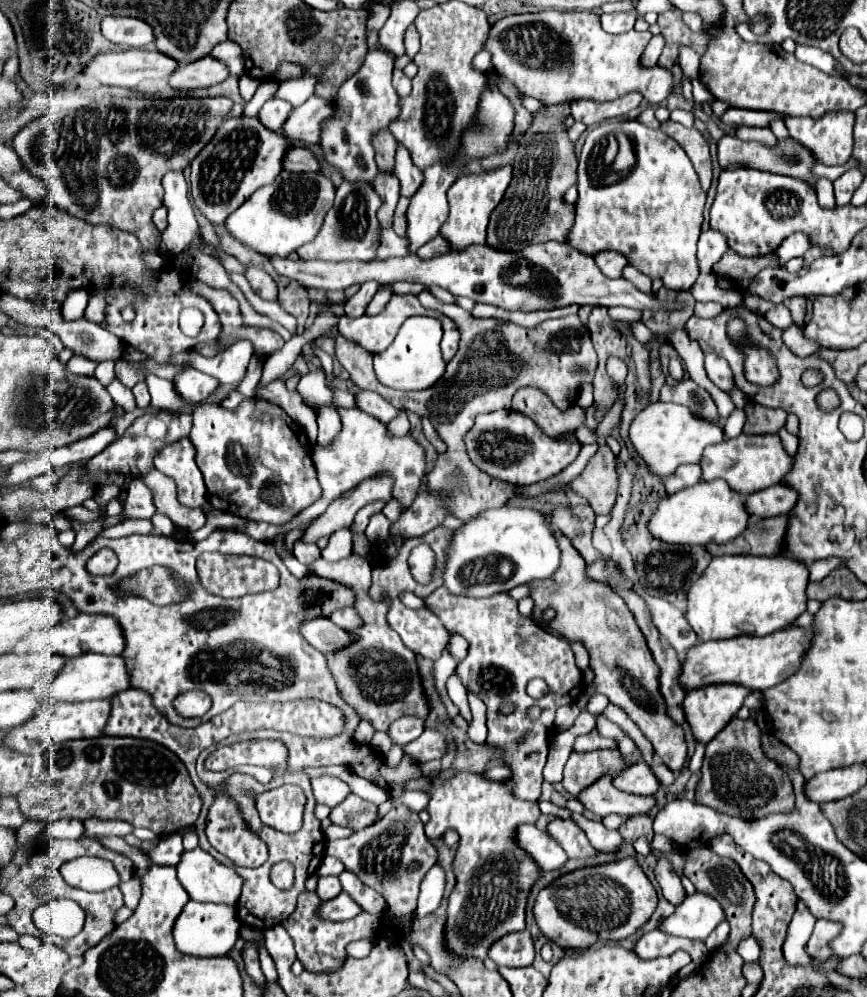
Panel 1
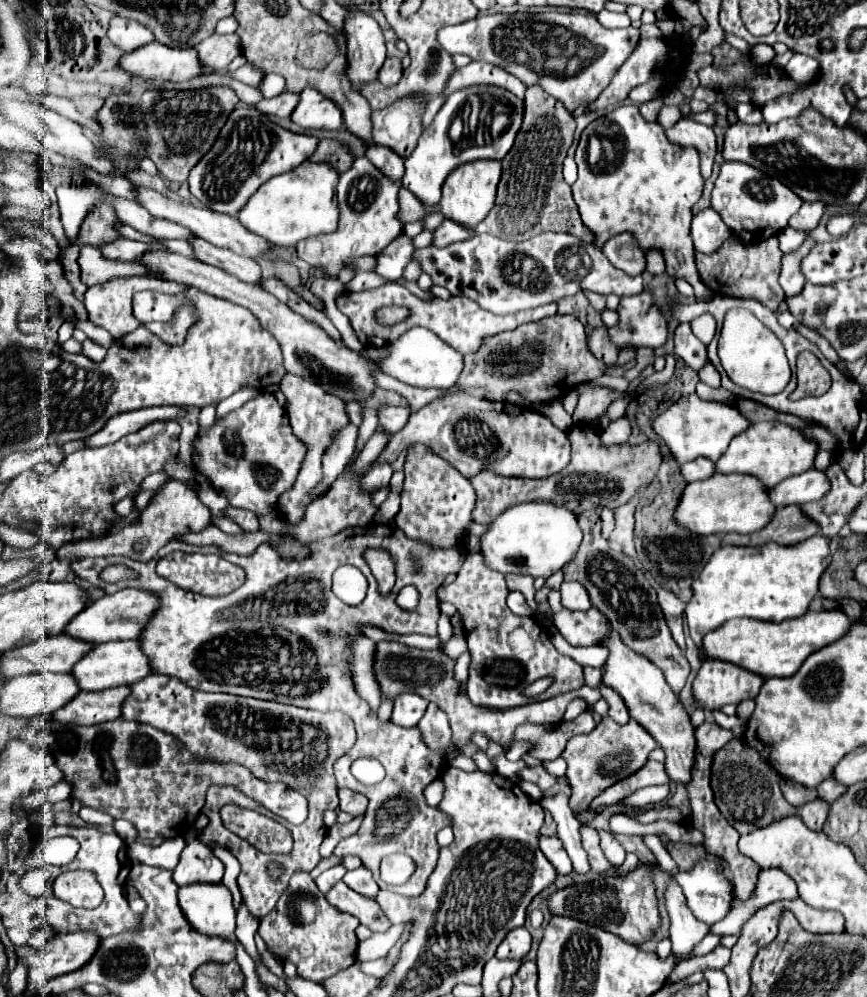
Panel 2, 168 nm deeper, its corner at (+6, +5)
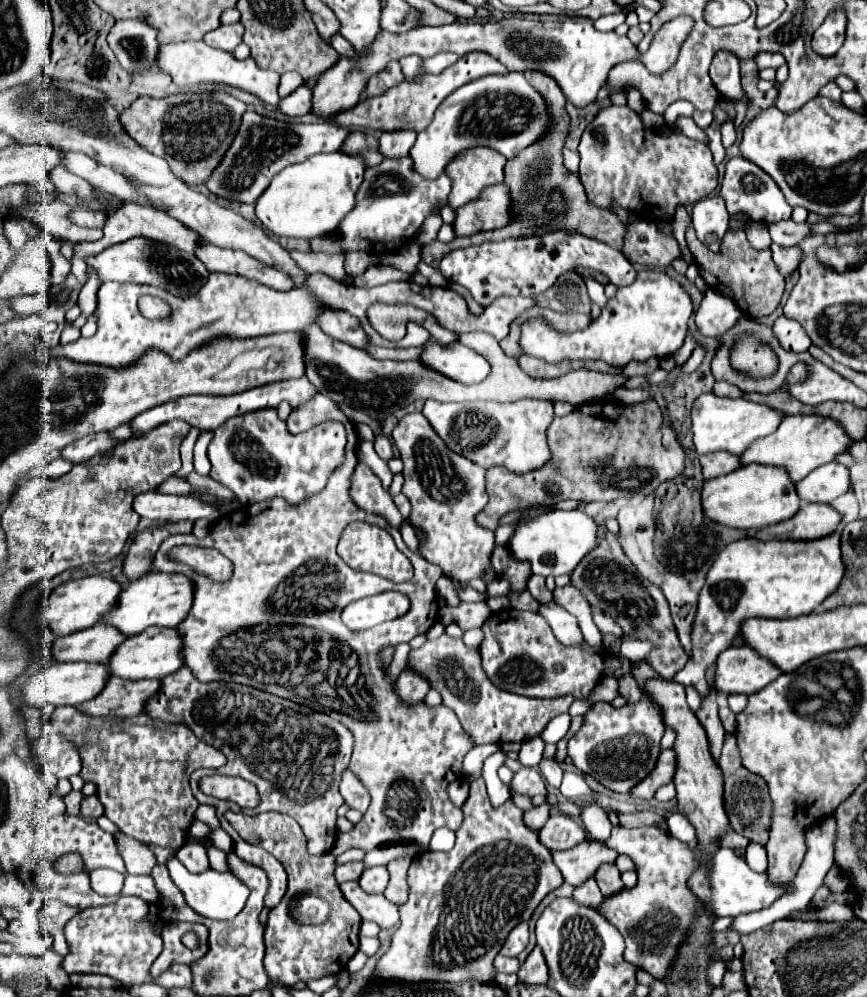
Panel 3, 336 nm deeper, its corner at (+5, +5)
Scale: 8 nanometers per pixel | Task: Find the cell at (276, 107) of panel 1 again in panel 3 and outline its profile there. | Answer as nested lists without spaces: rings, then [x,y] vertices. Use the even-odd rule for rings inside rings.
[[[301,85],[289,97],[281,99],[279,111],[289,115],[289,117],[303,117],[303,115],[307,115],[311,111],[311,89],[307,85]]]

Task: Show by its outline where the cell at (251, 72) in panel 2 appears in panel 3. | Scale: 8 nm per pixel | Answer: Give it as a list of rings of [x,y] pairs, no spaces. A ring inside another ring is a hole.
[[[183,41],[183,43],[173,43],[173,45],[161,45],[157,65],[163,71],[167,71],[173,77],[175,85],[179,87],[195,85],[195,83],[223,83],[223,85],[249,91],[269,105],[279,105],[279,95],[277,95],[279,73],[259,69],[251,57],[247,57],[245,61],[239,61],[233,57],[233,53],[207,47],[207,43],[203,41]]]

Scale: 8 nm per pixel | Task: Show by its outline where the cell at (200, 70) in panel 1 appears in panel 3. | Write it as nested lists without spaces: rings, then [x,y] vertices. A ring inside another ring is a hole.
[[[231,23],[231,25],[219,25],[217,29],[209,31],[203,39],[209,47],[223,49],[223,51],[233,51],[241,41],[243,41],[243,25],[241,23]]]

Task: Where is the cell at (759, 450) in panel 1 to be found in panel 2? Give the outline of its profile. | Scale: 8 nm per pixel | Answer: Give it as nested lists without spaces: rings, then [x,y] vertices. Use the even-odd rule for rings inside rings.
[[[754,423],[740,435],[730,441],[726,453],[714,463],[718,473],[744,473],[758,477],[768,489],[780,483],[790,475],[804,473],[812,469],[812,461],[816,455],[816,443],[806,439],[800,429],[786,427],[782,423]]]

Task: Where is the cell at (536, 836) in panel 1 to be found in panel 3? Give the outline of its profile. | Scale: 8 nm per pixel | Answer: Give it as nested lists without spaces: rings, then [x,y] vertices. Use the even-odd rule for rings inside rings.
[[[599,841],[579,843],[579,847],[573,847],[571,851],[557,851],[557,853],[553,851],[555,865],[561,869],[563,879],[573,887],[579,887],[587,879],[595,877],[597,869],[603,863],[615,865],[617,857],[619,853],[615,849]]]

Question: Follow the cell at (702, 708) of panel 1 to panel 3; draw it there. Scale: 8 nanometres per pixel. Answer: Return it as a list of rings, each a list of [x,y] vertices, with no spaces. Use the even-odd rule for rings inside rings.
[[[729,647],[715,665],[715,687],[723,693],[751,695],[775,681],[781,673],[769,659],[763,659],[753,647]]]

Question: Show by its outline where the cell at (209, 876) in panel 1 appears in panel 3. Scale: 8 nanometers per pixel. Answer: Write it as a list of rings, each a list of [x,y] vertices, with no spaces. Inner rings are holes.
[[[185,843],[177,855],[175,855],[191,873],[203,873],[209,869],[209,859],[207,859],[207,853],[201,845],[197,843]]]

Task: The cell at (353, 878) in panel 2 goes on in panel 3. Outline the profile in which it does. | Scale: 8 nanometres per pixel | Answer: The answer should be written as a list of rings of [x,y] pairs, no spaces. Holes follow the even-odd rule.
[[[369,867],[363,871],[361,879],[359,879],[363,891],[367,893],[383,893],[387,883],[389,883],[389,871],[387,867]]]

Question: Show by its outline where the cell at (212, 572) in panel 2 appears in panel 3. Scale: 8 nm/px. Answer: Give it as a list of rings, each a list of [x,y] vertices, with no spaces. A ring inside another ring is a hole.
[[[183,545],[183,547],[175,547],[171,551],[171,557],[187,563],[189,567],[193,567],[199,573],[211,575],[211,579],[215,579],[215,581],[227,581],[233,571],[231,561],[215,549],[201,549],[201,547]]]

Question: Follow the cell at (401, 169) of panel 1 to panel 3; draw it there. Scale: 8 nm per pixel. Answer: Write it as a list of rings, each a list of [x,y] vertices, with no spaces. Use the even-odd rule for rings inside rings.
[[[471,51],[469,55],[463,55],[455,65],[447,67],[443,73],[439,73],[439,75],[425,75],[423,83],[407,83],[407,81],[403,81],[401,85],[393,87],[391,91],[387,91],[387,93],[383,93],[383,95],[379,95],[379,97],[361,99],[353,109],[341,111],[341,113],[333,115],[333,117],[327,119],[327,121],[335,123],[335,125],[341,125],[341,127],[347,127],[347,129],[379,129],[379,131],[395,131],[395,127],[415,127],[415,131],[423,131],[423,127],[427,127],[427,125],[431,123],[435,109],[439,107],[439,103],[441,103],[447,95],[451,95],[451,93],[453,93],[455,89],[459,89],[461,85],[465,85],[465,83],[469,83],[469,81],[473,81],[473,79],[479,79],[481,75],[491,75],[491,73],[493,73],[493,75],[505,75],[507,69],[505,69],[493,55],[489,55],[489,53]]]

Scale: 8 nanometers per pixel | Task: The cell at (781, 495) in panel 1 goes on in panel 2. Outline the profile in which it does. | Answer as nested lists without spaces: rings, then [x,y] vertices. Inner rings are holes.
[[[810,469],[806,473],[784,479],[776,487],[772,487],[770,489],[770,501],[776,507],[802,505],[802,503],[820,499],[822,495],[826,495],[828,489],[830,489],[830,485],[826,483],[824,471]]]

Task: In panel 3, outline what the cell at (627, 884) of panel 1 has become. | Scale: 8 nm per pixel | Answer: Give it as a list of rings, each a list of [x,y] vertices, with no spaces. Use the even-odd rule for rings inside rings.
[[[613,825],[605,843],[633,859],[639,881],[633,889],[623,889],[619,895],[605,899],[601,913],[623,935],[625,959],[631,965],[645,969],[655,979],[665,981],[671,973],[677,949],[689,937],[691,927],[695,925],[697,909],[703,909],[703,903],[699,903],[695,893],[689,889],[689,879],[697,871],[695,853],[659,827],[627,829],[623,825]]]

